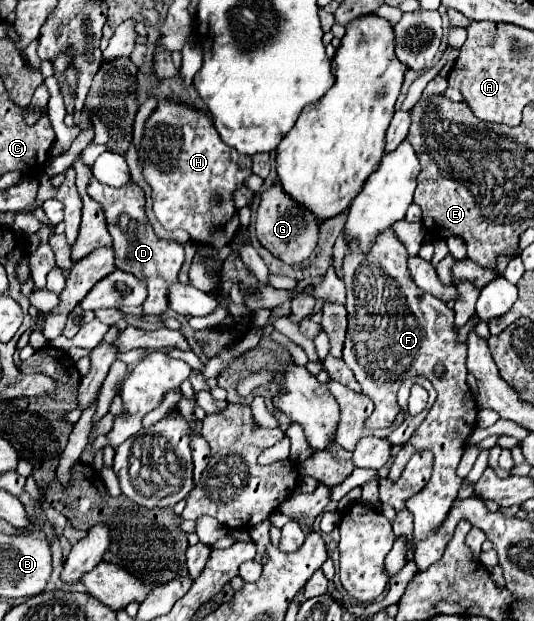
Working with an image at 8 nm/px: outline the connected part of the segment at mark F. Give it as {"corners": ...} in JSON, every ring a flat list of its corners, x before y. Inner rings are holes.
{"corners":[[384,232,382,236,378,236,378,244,374,244,374,248,370,248,370,252,366,252,366,254,354,252,350,248,348,256,344,258,344,284,346,284,346,292,348,292,348,296,346,296,348,332,346,332,344,356,342,358,348,364,348,368,354,372,354,376,356,376,358,384,362,386,364,394,370,396,374,406,376,406,370,420,366,422,366,426,368,428,388,428,388,426,394,424,394,420,400,412,400,406,396,402,396,392,406,378,424,376,432,382,432,386,438,392,436,406,430,408,424,424,416,428,412,438,404,444,404,447,395,456,387,475,388,480,396,482,398,476,402,474,404,466,408,464,410,456,416,452,424,452,424,450,434,452,432,478,428,480,428,484,418,494,414,494,406,500,406,508,414,516,414,546,416,546,416,542,422,540,422,536,428,536,428,532,434,532,434,528,438,528,442,524,442,520,446,518,446,514,450,510,450,504,456,500,458,488,462,486,462,480,456,476,456,466,458,466,458,462,464,454,466,440,468,440,468,436,474,430,476,420,478,420,478,404,476,404,476,398,466,384,466,374,468,374,468,370,466,370,466,344,456,344,458,330,452,326,454,312,442,300,430,296,428,292,420,290,414,284,410,270,408,270,408,252,406,252,404,244,396,238,394,232],[436,364,442,364,446,368,444,378,434,376]]}

